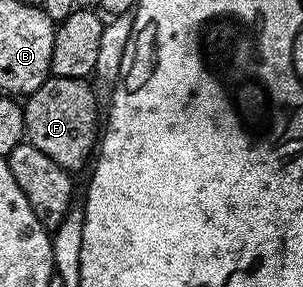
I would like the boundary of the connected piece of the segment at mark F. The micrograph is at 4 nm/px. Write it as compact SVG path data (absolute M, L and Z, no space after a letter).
M52 76L42 84L42 88L27 95L22 106L26 141L34 144L34 148L46 152L46 156L50 156L54 164L69 172L77 172L84 165L87 167L98 146L102 110L96 107L96 94L88 84L82 78Z

